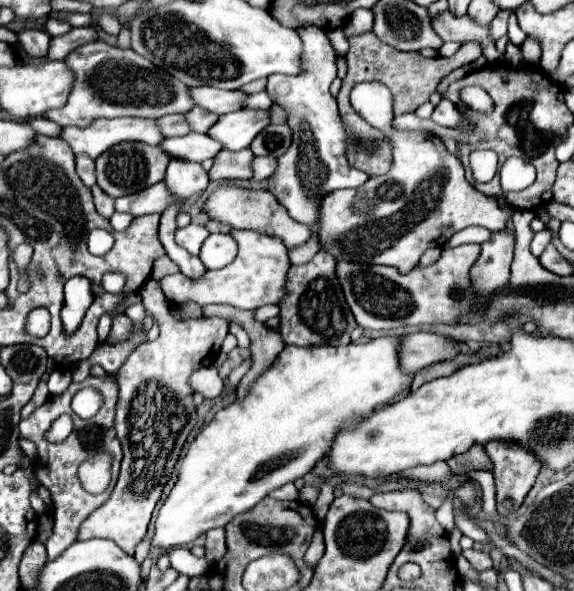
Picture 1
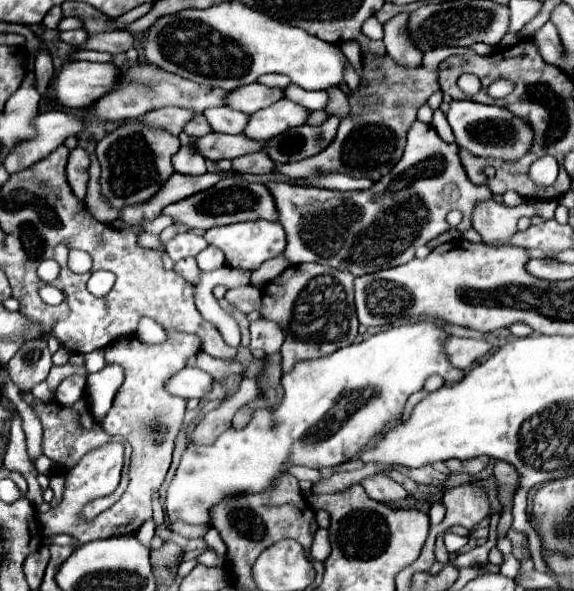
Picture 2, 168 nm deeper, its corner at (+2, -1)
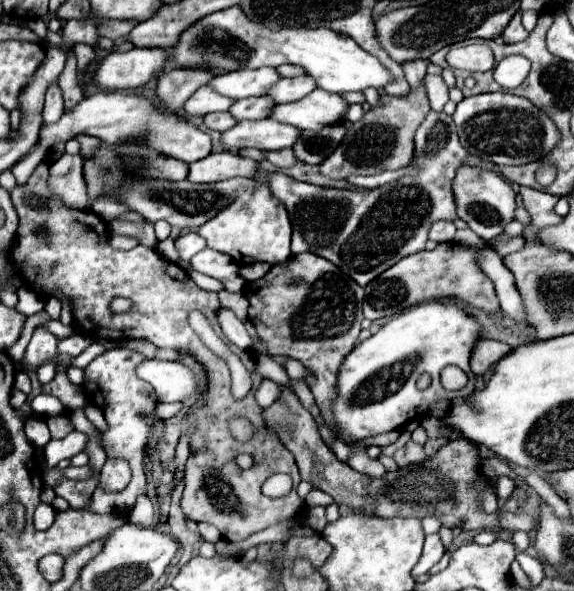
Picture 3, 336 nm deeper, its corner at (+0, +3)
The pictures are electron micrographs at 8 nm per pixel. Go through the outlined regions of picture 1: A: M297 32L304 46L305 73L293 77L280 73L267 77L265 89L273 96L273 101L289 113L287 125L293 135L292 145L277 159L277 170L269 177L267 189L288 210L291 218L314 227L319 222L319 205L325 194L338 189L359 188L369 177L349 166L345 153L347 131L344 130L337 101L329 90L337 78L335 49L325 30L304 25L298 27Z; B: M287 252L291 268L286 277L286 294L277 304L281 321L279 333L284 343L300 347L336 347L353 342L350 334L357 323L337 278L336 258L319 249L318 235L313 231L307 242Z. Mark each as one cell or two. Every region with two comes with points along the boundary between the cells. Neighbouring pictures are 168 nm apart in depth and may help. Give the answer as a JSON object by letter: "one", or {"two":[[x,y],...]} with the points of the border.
{"A":"one","B":{"two":[[319,249],[308,261],[291,265]]}}

